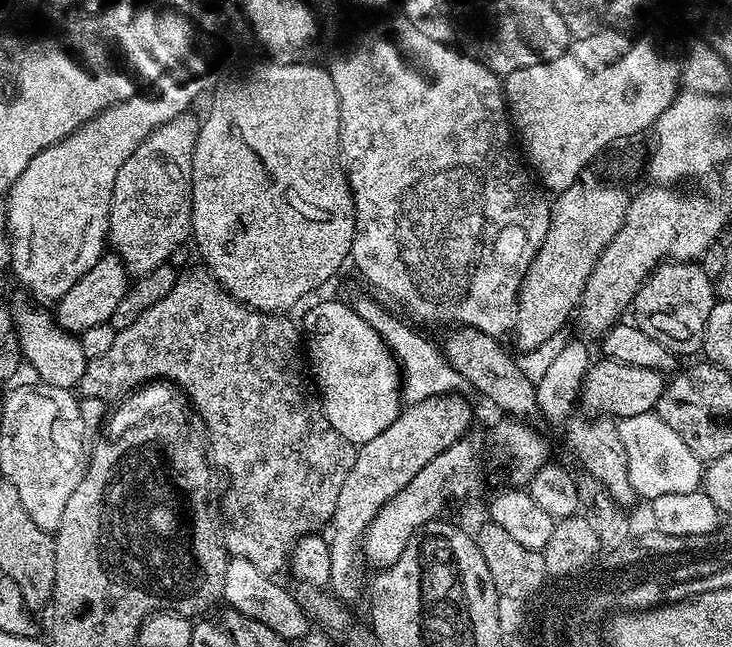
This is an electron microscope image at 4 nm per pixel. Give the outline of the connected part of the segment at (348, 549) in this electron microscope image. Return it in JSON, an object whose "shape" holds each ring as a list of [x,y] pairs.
{"shape":[[[464,394],[431,396],[417,404],[408,404],[400,417],[378,434],[378,438],[370,438],[370,442],[357,447],[354,470],[350,470],[346,483],[342,485],[342,494],[338,494],[338,506],[334,506],[330,521],[332,536],[328,540],[330,578],[327,587],[337,600],[348,602],[360,596],[362,541],[378,512],[400,490],[406,490],[406,486],[414,482],[422,466],[438,458],[442,450],[465,439],[471,424],[472,404]]]}

